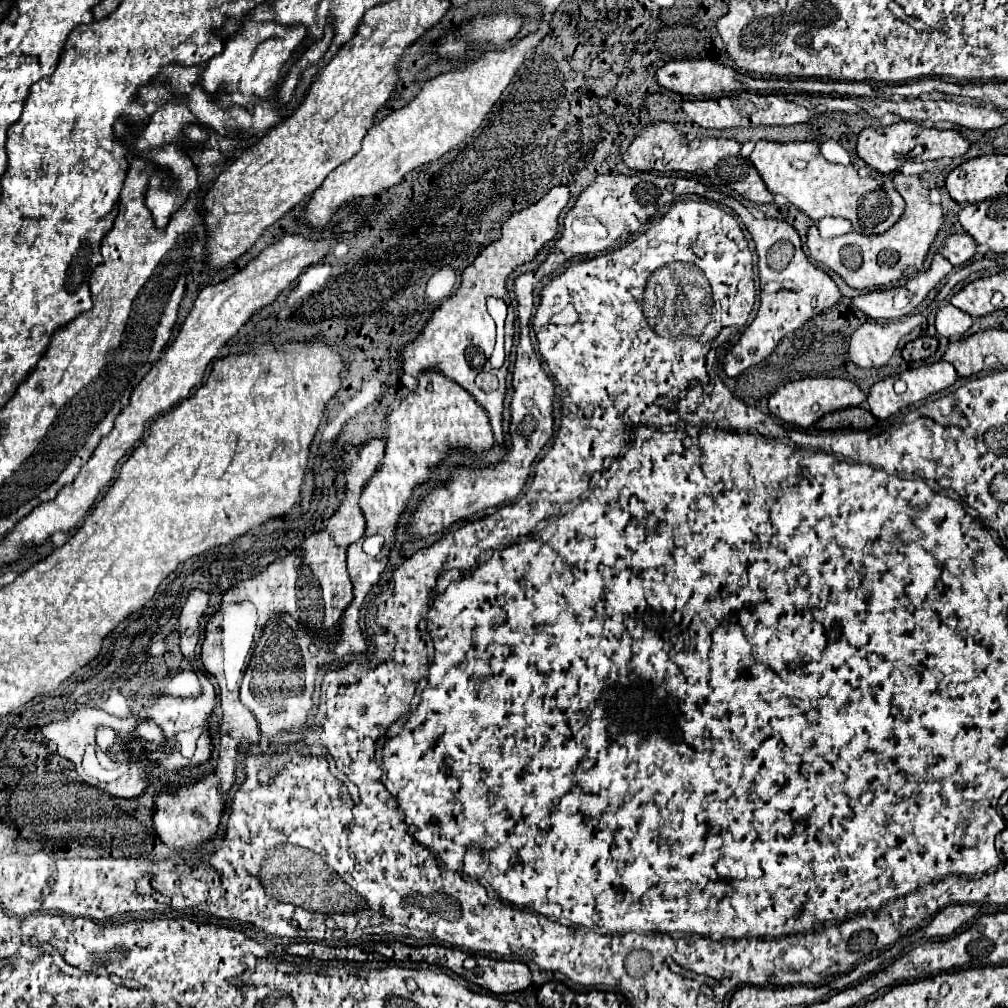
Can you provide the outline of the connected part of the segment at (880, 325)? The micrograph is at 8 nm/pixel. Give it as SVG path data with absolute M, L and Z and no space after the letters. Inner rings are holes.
M927 310L915 316L907 316L895 322L865 322L851 336L849 358L861 368L883 366L897 350L899 340L909 334L915 326L923 324Z

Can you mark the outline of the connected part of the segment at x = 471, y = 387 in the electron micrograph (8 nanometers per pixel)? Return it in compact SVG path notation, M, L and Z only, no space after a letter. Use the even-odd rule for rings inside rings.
M557 186L549 190L537 204L513 214L505 224L503 224L503 236L495 242L483 248L483 252L475 258L471 266L465 268L461 286L455 296L445 300L439 310L435 310L433 318L427 322L423 334L405 346L403 350L403 370L405 374L413 374L419 378L427 370L435 370L449 380L457 382L461 388L465 388L489 414L493 434L495 434L495 444L505 448L505 434L503 434L503 402L507 396L507 374L509 374L509 364L505 364L501 370L491 368L491 352L495 346L495 324L493 318L487 312L487 298L503 298L507 296L505 282L515 268L521 264L533 262L539 250L551 242L557 234L557 218L561 210L569 202L569 190L567 186ZM479 374L495 374L499 380L499 388L495 392L485 392L477 386L477 376Z

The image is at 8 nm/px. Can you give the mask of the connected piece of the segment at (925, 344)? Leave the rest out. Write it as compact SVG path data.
M921 336L913 342L909 342L905 348L903 348L903 358L907 362L919 362L919 360L925 360L929 358L931 354L935 354L937 350L937 338L931 338L931 336Z

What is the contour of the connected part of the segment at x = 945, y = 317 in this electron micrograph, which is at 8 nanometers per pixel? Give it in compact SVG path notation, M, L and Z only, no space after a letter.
M949 302L937 312L937 318L935 318L935 328L945 338L957 338L965 334L971 326L973 326L973 318L967 316L965 312L959 312Z

